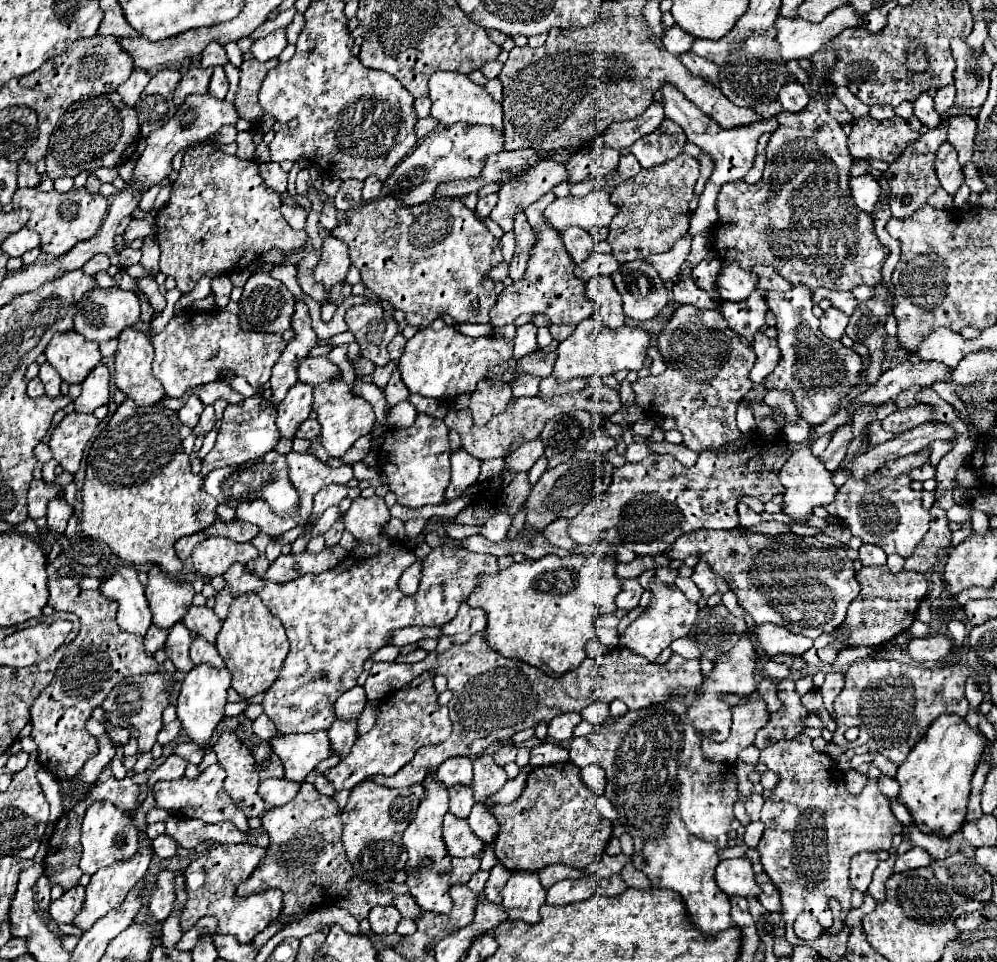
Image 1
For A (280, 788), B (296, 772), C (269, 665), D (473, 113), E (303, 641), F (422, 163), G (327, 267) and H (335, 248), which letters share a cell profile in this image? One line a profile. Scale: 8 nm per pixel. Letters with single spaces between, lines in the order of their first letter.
A
B
C
D
E
F
G H

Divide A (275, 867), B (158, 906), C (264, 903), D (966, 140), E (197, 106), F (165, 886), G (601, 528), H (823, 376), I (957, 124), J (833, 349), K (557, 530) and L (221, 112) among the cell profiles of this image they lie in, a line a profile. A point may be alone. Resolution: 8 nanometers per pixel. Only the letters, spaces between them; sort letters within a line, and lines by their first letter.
A
B F
C
D I
E L
G
H J
K

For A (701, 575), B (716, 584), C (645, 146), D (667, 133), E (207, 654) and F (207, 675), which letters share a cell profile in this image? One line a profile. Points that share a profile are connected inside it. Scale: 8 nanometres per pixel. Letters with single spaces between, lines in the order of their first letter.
A B
C D
E
F

